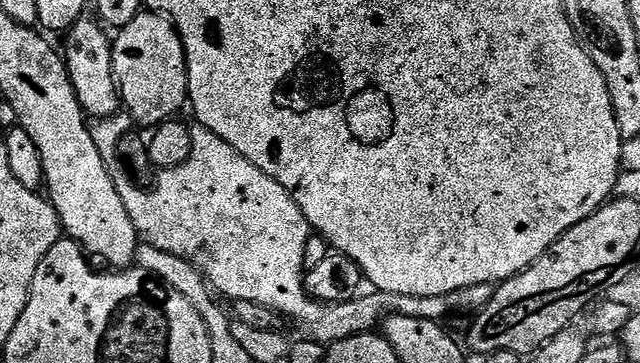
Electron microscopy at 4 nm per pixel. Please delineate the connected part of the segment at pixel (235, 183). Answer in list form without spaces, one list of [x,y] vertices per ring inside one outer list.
[[[121,111],[118,115],[111,115],[109,118],[96,120],[90,126],[91,136],[93,137],[94,144],[97,146],[97,153],[101,153],[101,161],[105,161],[105,169],[109,169],[109,177],[113,177],[113,185],[116,186],[117,193],[120,194],[121,201],[125,204],[126,212],[129,213],[129,221],[133,221],[133,229],[138,233],[140,240],[142,240],[146,246],[148,243],[149,246],[156,247],[157,250],[164,251],[167,255],[176,255],[179,259],[188,259],[189,262],[196,263],[196,265],[203,270],[204,277],[207,278],[221,294],[228,295],[228,300],[234,301],[240,299],[241,301],[257,301],[257,305],[265,305],[269,309],[273,309],[278,315],[282,315],[284,320],[291,322],[292,319],[293,322],[300,323],[300,325],[307,330],[304,332],[306,332],[310,338],[324,345],[330,345],[342,339],[348,339],[354,335],[366,335],[374,332],[376,328],[384,322],[386,315],[404,315],[405,317],[421,317],[422,319],[443,321],[446,320],[446,315],[469,314],[468,316],[470,316],[472,313],[482,311],[485,302],[485,288],[481,285],[473,285],[465,289],[453,289],[453,293],[438,295],[437,297],[413,297],[412,295],[398,295],[397,293],[375,291],[374,293],[370,293],[371,295],[364,294],[362,297],[354,299],[351,303],[318,303],[317,300],[308,296],[307,284],[305,282],[305,268],[303,265],[305,261],[305,245],[313,232],[309,221],[305,221],[305,213],[301,213],[301,209],[293,201],[290,191],[287,191],[283,185],[273,180],[273,177],[269,177],[267,174],[261,172],[261,169],[258,169],[257,165],[253,165],[253,161],[245,161],[245,157],[241,157],[241,153],[237,153],[237,149],[233,149],[233,145],[221,141],[221,137],[217,137],[207,127],[198,125],[191,127],[193,149],[189,153],[189,161],[182,162],[181,165],[175,166],[173,169],[159,171],[155,178],[155,185],[151,188],[139,188],[136,186],[129,169],[127,169],[124,162],[120,159],[118,153],[118,145],[120,144],[121,137],[131,131],[134,125],[134,119],[132,119],[127,112]]]

